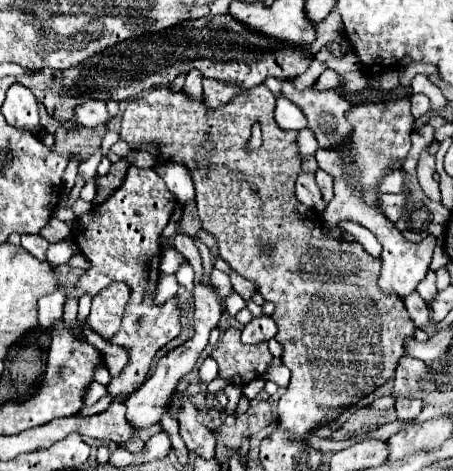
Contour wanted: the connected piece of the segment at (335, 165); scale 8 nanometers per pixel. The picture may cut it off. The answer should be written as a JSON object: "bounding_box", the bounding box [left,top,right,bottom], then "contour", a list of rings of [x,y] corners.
{"bounding_box":[316,98,436,298],"contour":[[[400,98],[400,100],[390,100],[390,102],[380,102],[380,104],[360,104],[352,106],[348,112],[350,124],[354,124],[354,132],[350,136],[350,144],[342,148],[342,152],[326,152],[318,150],[316,152],[316,162],[322,170],[334,176],[334,198],[328,204],[326,212],[322,214],[322,220],[326,226],[336,226],[338,220],[352,220],[368,228],[378,242],[382,244],[382,270],[378,278],[380,290],[390,296],[406,298],[410,296],[418,282],[424,280],[430,260],[432,260],[432,250],[436,246],[434,236],[426,236],[420,242],[408,242],[400,230],[394,228],[390,220],[382,216],[382,212],[376,208],[376,184],[384,176],[386,168],[394,160],[404,160],[412,142],[412,124],[414,118],[410,114],[410,100]]]}

